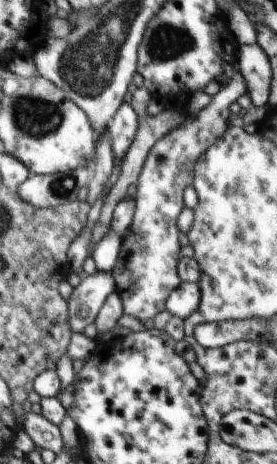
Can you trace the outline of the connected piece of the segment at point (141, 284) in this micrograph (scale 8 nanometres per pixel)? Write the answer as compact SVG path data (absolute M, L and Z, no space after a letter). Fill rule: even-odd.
M239 74L211 96L210 103L201 112L197 115L186 114L181 126L160 138L143 163L134 197L135 214L123 236L118 262L112 271L116 292L123 302L123 312L142 323L153 320L157 314L165 311L167 298L182 283L177 270L181 250L177 218L184 208L184 190L193 184L199 156L228 129L230 107L243 94L247 94L247 84Z

